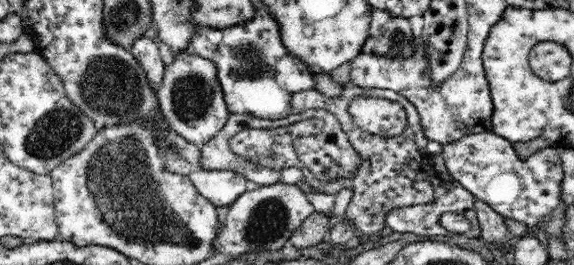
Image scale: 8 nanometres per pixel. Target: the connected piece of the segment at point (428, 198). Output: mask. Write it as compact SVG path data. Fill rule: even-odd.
M351 84L346 86L340 97L328 97L316 89L294 94L291 99L291 112L300 114L307 109L321 109L334 114L340 121L341 128L350 141L350 145L357 150L358 156L362 160L351 177L339 179L336 184L324 181L320 184L322 193L328 194L336 195L342 189L352 189L352 199L346 213L341 217L343 220L348 220L351 226L358 228L363 234L378 233L385 227L385 218L390 210L434 202L434 189L430 181L431 176L435 174L431 161L433 154L425 150L429 141L424 137L420 113L404 96L394 90L360 88ZM360 96L375 96L400 104L406 111L406 130L398 136L380 137L369 134L357 127L356 124L352 124L348 117L348 104Z

